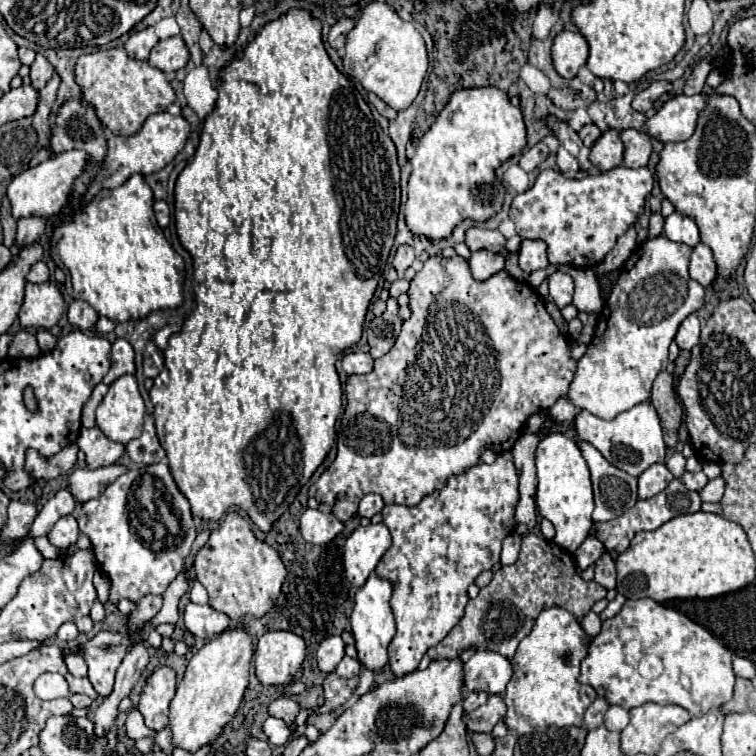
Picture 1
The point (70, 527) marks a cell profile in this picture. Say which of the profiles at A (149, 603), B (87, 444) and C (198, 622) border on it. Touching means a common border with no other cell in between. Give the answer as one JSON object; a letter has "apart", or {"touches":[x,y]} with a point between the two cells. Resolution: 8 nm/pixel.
{"A":"apart","B":"apart","C":"apart"}

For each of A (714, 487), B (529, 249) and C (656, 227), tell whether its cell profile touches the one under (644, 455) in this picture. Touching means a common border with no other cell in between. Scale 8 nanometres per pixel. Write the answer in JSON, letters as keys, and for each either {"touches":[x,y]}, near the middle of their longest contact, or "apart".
{"A":"apart","B":"apart","C":"apart"}

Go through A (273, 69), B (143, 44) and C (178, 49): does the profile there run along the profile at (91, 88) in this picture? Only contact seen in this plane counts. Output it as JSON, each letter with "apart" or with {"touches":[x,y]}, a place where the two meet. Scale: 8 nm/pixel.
{"A":"apart","B":{"touches":[132,57]},"C":{"touches":[157,68]}}

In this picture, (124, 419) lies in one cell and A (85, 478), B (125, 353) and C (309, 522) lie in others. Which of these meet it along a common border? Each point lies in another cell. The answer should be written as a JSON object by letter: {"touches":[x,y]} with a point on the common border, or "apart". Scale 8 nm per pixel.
{"A":"apart","B":{"touches":[121,376]},"C":"apart"}

